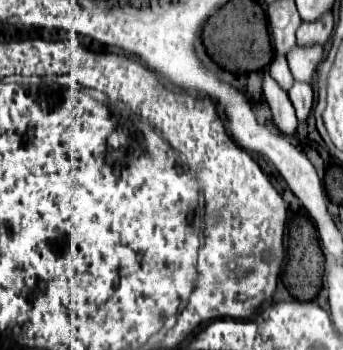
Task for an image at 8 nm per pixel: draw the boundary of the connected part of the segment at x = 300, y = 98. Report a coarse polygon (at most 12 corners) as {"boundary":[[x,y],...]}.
{"boundary":[[296,81],[288,91],[298,121],[306,121],[314,93],[308,83]]}

